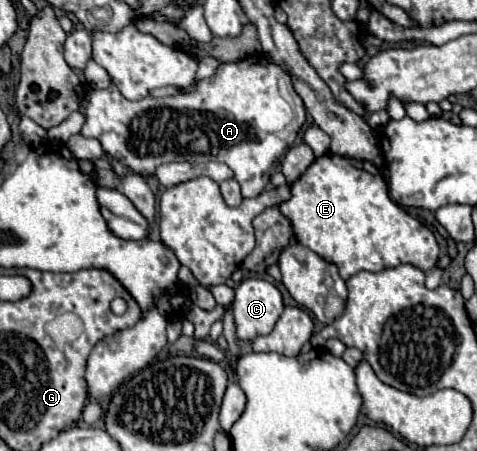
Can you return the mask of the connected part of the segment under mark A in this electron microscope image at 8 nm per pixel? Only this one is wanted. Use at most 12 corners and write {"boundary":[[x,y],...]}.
{"boundary":[[265,56],[195,90],[83,102],[81,134],[135,174],[225,162],[265,190],[307,116]]}

